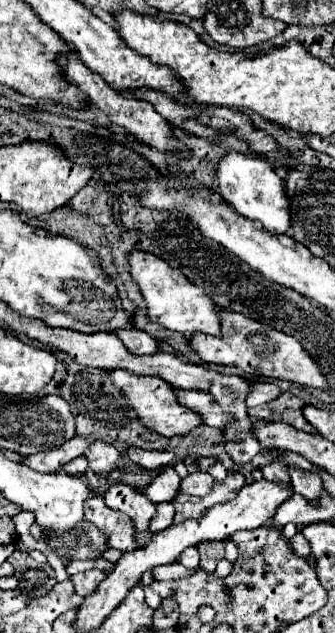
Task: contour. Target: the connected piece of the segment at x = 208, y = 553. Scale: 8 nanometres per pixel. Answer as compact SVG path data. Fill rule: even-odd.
M225 541L199 543L197 549L199 549L199 555L201 555L199 567L205 569L205 571L215 571L215 565L217 565L219 559L223 559L223 555L225 555Z

